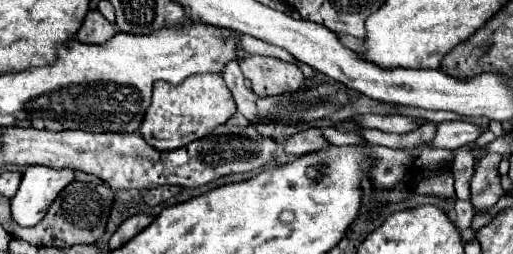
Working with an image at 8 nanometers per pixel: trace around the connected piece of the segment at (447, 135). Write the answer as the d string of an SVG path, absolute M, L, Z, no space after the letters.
M445 121L445 123L439 123L437 135L429 143L429 147L455 151L455 149L459 149L459 147L463 147L467 143L475 143L475 139L481 133L483 133L483 129L479 125L463 123L463 121Z

